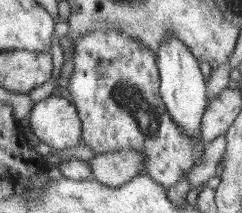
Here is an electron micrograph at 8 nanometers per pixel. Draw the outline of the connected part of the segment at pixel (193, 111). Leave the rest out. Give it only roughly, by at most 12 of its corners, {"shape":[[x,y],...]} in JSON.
{"shape":[[189,47],[156,50],[160,94],[190,139],[200,136],[206,80]]}

